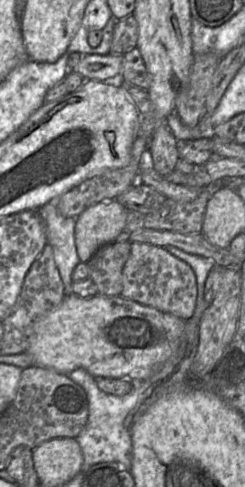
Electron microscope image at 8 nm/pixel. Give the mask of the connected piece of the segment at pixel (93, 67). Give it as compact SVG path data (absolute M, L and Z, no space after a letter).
M88 54L84 55L74 68L69 69L69 72L79 73L84 79L104 81L120 74L122 60L122 54Z

